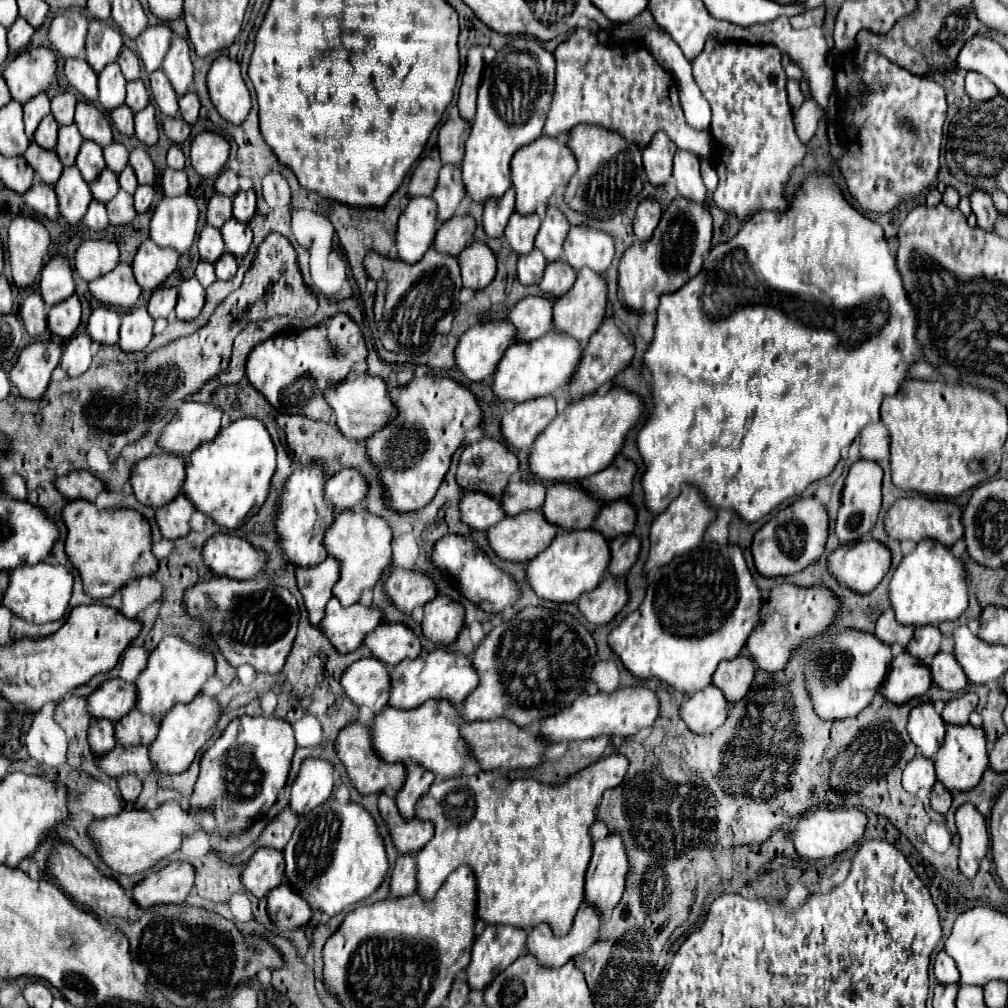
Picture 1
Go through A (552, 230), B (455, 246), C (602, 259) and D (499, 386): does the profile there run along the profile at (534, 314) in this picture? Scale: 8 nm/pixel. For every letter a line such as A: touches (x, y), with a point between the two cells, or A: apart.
A: apart
B: apart
C: apart
D: touches (533, 340)

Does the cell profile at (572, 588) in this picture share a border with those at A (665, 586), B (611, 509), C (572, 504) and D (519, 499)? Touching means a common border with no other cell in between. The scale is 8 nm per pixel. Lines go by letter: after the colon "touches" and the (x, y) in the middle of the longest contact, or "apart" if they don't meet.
A: apart
B: touches (599, 534)
C: touches (575, 530)
D: apart

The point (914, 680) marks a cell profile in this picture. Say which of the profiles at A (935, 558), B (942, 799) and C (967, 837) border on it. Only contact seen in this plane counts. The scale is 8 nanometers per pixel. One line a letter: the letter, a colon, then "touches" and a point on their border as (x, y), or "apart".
A: apart
B: apart
C: apart

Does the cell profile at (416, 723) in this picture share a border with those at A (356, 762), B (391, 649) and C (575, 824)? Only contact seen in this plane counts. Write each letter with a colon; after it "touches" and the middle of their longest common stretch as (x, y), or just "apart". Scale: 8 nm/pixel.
A: touches (378, 756)
B: apart
C: touches (448, 778)

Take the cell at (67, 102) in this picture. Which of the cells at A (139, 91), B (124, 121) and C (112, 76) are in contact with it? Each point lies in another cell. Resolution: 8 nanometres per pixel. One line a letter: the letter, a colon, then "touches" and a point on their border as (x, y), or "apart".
A: apart
B: apart
C: apart

